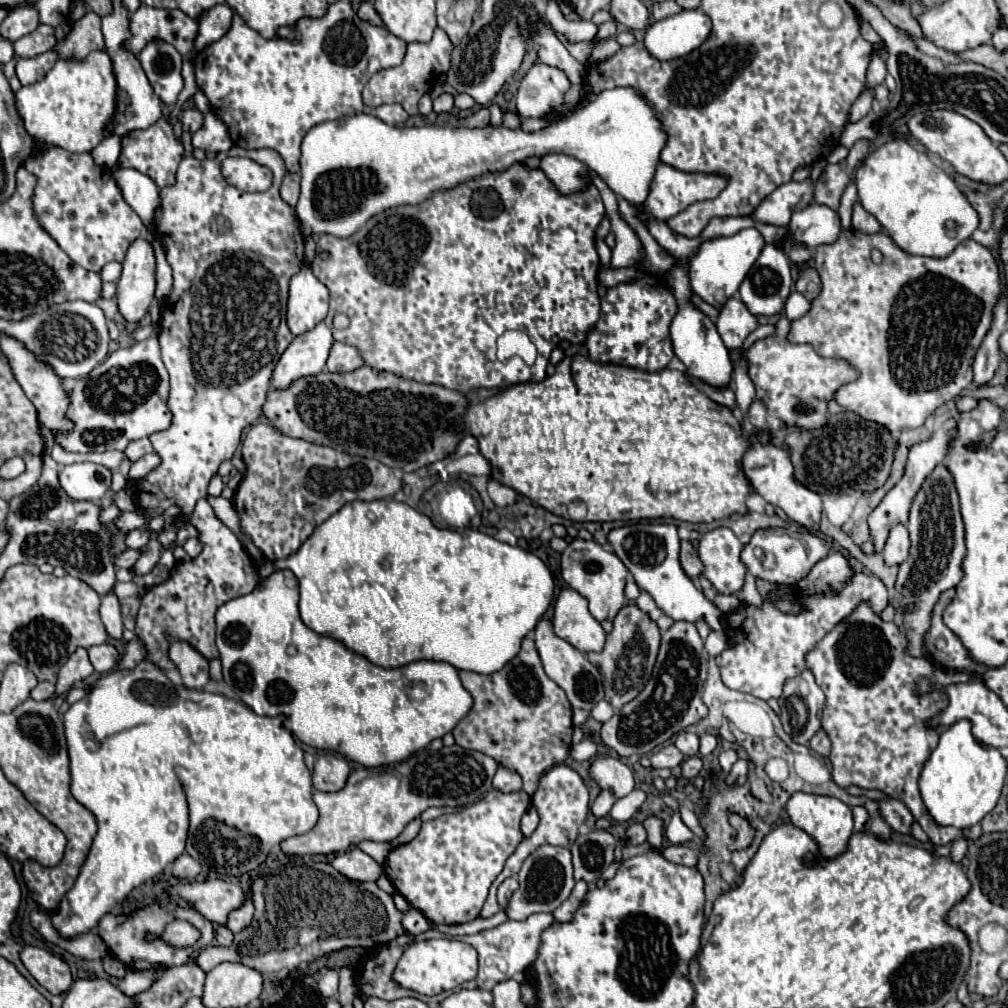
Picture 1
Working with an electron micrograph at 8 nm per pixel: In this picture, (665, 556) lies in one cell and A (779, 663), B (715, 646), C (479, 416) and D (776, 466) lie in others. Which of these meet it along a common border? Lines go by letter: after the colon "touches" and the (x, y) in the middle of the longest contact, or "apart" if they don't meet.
A: touches (724, 623)
B: touches (717, 630)
C: touches (644, 518)
D: apart

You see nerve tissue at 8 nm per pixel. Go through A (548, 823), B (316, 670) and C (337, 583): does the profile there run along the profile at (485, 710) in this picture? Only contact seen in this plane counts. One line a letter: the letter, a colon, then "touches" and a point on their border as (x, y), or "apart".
A: touches (546, 773)
B: touches (471, 697)
C: touches (502, 667)

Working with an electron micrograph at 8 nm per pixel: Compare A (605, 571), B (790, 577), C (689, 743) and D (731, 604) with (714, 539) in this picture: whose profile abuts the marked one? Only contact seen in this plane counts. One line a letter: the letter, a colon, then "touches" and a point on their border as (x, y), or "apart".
A: apart
B: touches (741, 560)
C: apart
D: touches (726, 593)

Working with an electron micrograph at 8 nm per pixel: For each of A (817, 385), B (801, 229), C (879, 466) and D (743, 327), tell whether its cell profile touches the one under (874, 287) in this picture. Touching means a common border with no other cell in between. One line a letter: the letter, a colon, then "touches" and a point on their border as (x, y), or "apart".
A: touches (824, 357)
B: touches (829, 242)
C: touches (871, 421)
D: apart

